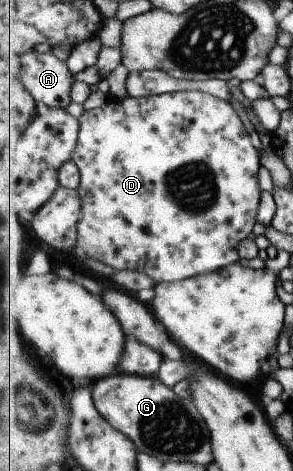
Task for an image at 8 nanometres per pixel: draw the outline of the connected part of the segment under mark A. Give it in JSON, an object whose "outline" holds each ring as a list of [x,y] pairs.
{"outline":[[[37,50],[25,52],[21,55],[22,64],[22,81],[27,90],[34,96],[36,102],[41,105],[42,109],[63,109],[71,104],[71,88],[75,78],[71,74],[71,69],[66,62],[59,60],[55,54],[48,52],[39,54]]]}

